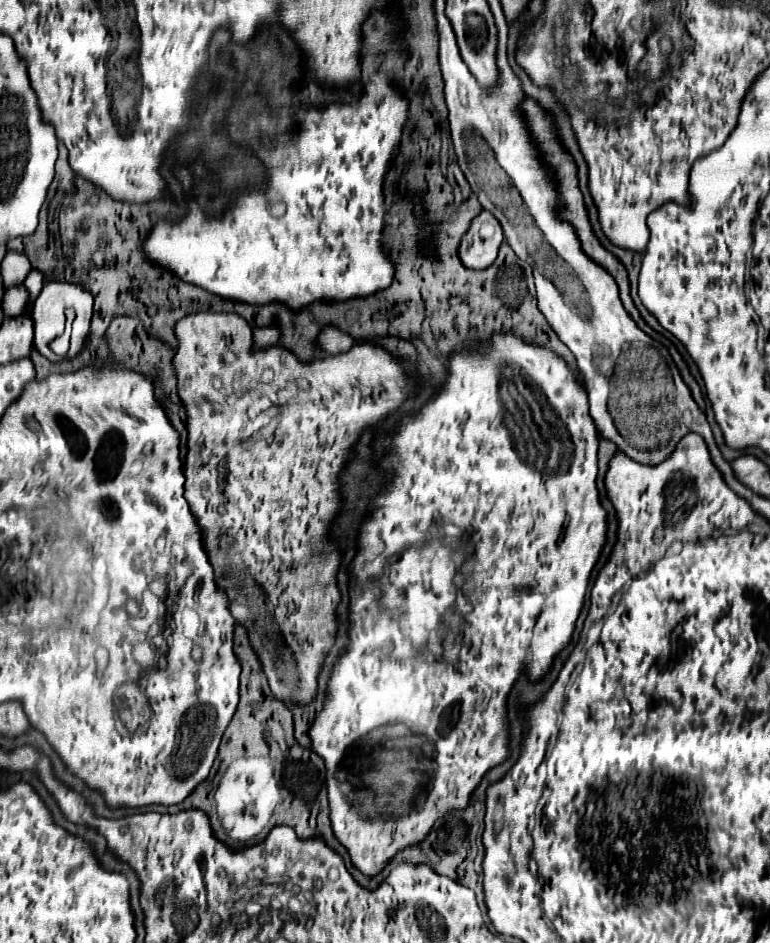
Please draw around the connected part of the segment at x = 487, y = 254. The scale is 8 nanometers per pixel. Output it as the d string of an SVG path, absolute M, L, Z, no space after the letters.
M481 211L461 237L459 259L467 269L487 269L497 259L501 241L503 231L499 221L489 211Z

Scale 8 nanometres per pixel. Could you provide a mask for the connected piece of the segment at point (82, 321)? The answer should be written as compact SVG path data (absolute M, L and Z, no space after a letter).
M47 281L39 293L39 297L35 299L33 303L33 309L31 309L31 319L35 323L35 339L33 339L33 347L43 355L47 357L49 361L61 361L61 357L57 357L53 351L49 351L47 343L51 339L55 339L59 333L63 333L63 327L65 327L65 315L63 315L63 309L65 307L73 307L75 313L77 313L77 319L73 323L73 335L71 335L71 349L67 353L67 357L75 357L81 349L83 349L83 343L87 339L87 333L89 333L89 323L91 323L91 317L93 317L93 295L81 287L81 285L73 285L73 283L59 283L59 281Z

